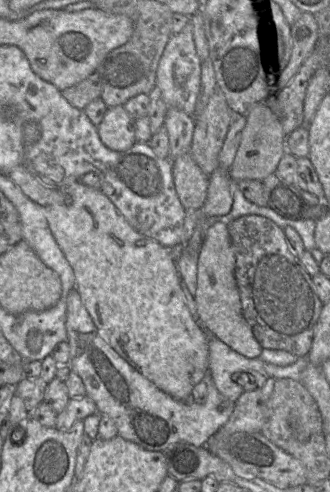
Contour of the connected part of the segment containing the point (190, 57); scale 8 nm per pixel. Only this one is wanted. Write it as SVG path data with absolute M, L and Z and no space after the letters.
M188 21L178 33L171 34L158 62L156 86L168 107L176 107L188 115L193 115L200 90L201 61L195 48L193 25Z

